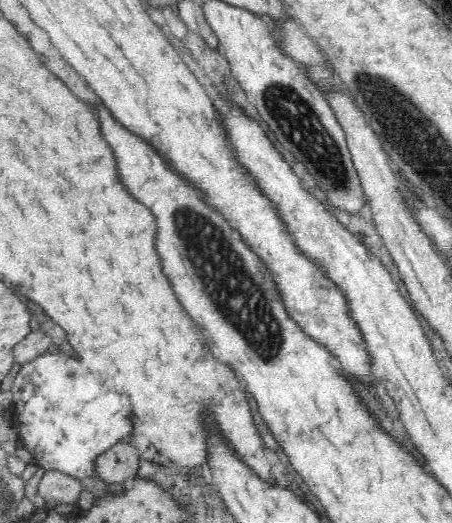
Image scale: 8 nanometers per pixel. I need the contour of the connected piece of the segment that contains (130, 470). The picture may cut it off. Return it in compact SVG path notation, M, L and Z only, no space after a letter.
M127 440L117 442L113 447L99 454L95 460L95 474L106 484L129 485L139 472L139 450Z

